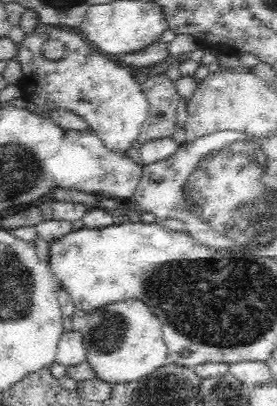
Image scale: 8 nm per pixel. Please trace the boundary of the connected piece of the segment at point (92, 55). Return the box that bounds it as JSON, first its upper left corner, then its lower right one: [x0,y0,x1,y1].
[17,24,149,157]

